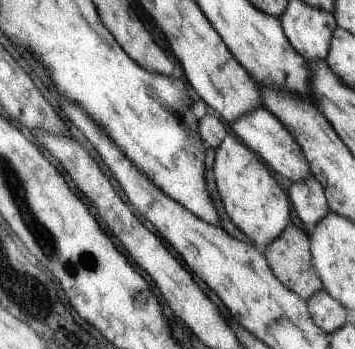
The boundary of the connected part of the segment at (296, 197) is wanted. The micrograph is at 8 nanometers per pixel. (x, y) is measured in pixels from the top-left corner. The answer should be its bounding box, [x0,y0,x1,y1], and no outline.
[287,175,330,229]

